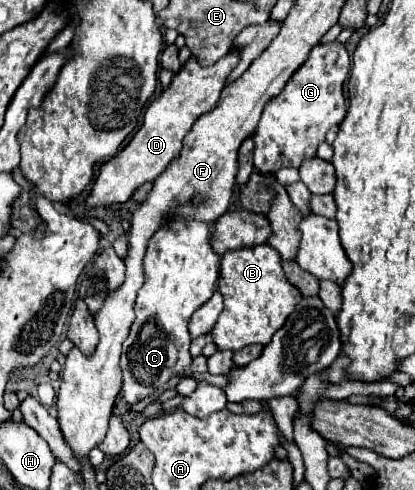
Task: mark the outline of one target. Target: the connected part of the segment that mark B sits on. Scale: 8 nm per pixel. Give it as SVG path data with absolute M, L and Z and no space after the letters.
M270 245L242 247L226 251L222 255L218 291L224 297L224 311L220 313L212 335L218 349L238 351L252 343L268 345L272 335L284 325L288 315L294 311L302 293L288 283L280 253Z

